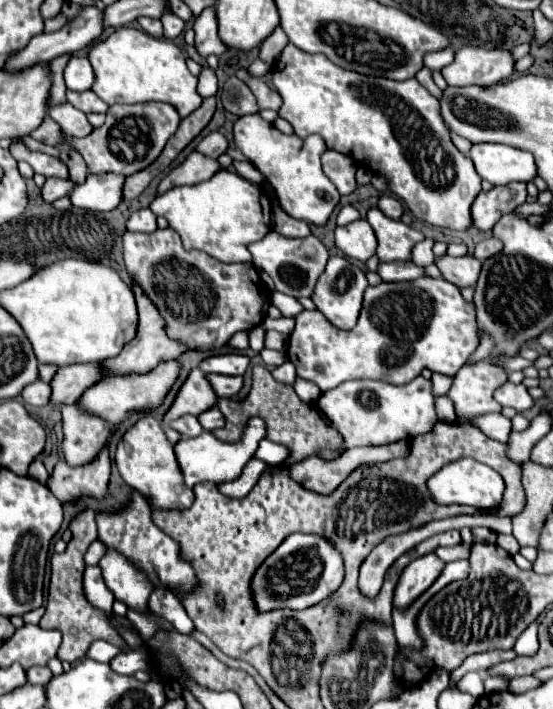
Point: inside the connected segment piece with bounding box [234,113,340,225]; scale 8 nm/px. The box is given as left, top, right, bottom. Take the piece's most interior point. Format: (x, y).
(292, 166)

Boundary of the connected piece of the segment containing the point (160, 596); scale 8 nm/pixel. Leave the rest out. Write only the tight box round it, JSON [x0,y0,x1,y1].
[148,588,195,635]

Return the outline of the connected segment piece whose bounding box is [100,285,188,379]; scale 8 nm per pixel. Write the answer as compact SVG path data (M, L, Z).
M134 285L134 295L136 295L136 303L138 303L138 315L140 315L140 323L138 323L138 333L136 337L122 349L122 353L118 357L106 359L100 363L102 367L102 377L120 377L120 375L132 375L132 373L148 373L152 371L158 363L162 361L170 361L174 357L178 357L180 353L184 353L188 347L182 347L182 343L178 341L170 341L170 337L166 337L164 333L164 325L162 325L162 317L158 317L158 311L146 303L146 295Z

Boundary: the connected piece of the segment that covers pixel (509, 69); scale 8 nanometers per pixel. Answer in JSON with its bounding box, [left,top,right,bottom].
[442,47,514,87]

